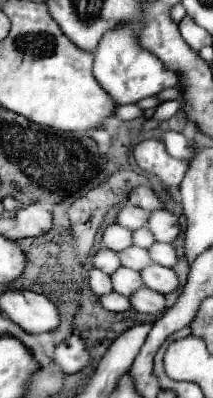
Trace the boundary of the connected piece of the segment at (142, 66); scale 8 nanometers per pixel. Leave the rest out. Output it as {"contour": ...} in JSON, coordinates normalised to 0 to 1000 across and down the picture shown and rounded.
{"contour":[[[643,58],[587,63],[587,73],[531,73],[474,98],[446,128],[437,193],[465,204],[465,214],[512,234],[512,244],[549,264],[643,259],[653,249],[737,239],[746,229],[831,214],[831,188],[765,173],[737,143],[718,143],[709,133],[681,133],[681,123],[643,113],[643,83],[653,83]]]}

